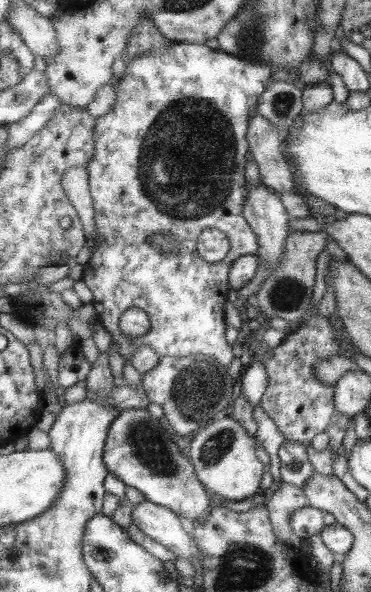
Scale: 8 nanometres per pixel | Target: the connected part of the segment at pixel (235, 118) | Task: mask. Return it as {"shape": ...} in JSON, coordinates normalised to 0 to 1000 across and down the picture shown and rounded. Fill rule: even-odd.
{"shape":[[[461,69],[461,79],[402,86],[391,93],[364,93],[364,100],[348,101],[337,117],[337,127],[323,132],[321,140],[307,144],[315,160],[299,186],[261,203],[259,262],[237,280],[243,294],[245,324],[253,334],[259,373],[264,390],[278,397],[280,409],[264,416],[243,441],[226,449],[221,473],[248,492],[253,500],[251,517],[259,520],[267,544],[296,563],[302,578],[318,583],[318,591],[332,605],[358,605],[383,584],[404,584],[429,596],[431,603],[515,603],[571,601],[601,618],[623,618],[633,608],[628,584],[617,581],[609,569],[612,544],[606,544],[606,514],[617,510],[620,456],[639,436],[666,431],[698,429],[704,410],[695,395],[687,395],[674,375],[663,370],[660,345],[668,333],[671,313],[660,304],[660,284],[674,267],[674,247],[666,233],[674,209],[677,186],[693,188],[706,159],[722,150],[725,135],[736,128],[733,108],[706,105],[677,105],[666,100],[639,98],[609,86],[569,84],[563,78],[534,73],[488,73]],[[588,385],[596,392],[615,395],[623,410],[623,424],[606,439],[596,443],[558,443],[547,439],[534,426],[536,400],[553,387]],[[450,394],[466,397],[482,409],[482,421],[472,421],[461,431],[445,431],[439,424],[418,421],[404,410],[412,397]],[[375,519],[402,529],[410,547],[407,557],[391,568],[350,571],[329,564],[321,551],[326,532],[348,520]]]}

